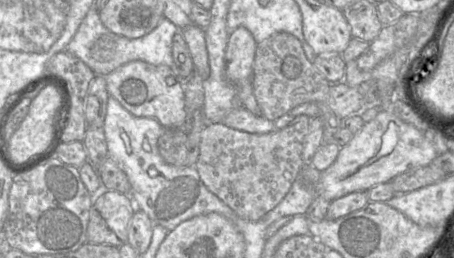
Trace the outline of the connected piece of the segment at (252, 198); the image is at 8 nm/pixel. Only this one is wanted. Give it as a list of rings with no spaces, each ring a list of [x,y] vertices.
[[[299,115],[286,127],[266,134],[240,131],[221,122],[208,123],[201,134],[200,153],[195,164],[202,182],[239,217],[259,221],[284,199],[302,172],[305,166],[302,153],[310,120],[311,117]]]

